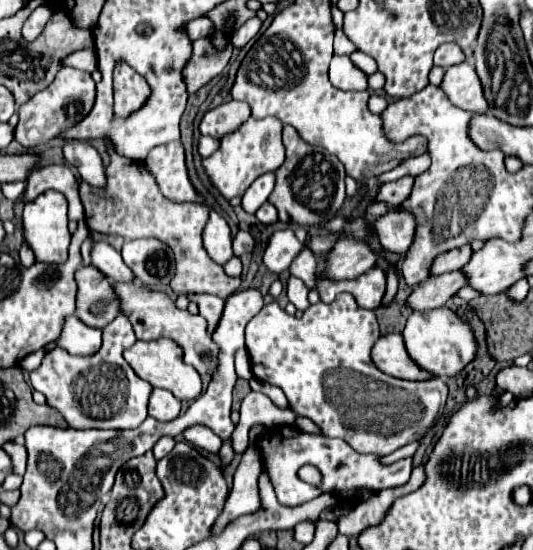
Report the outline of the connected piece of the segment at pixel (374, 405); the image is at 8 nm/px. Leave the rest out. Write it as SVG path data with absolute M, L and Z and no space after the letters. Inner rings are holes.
M338 295L332 303L310 305L302 317L288 315L276 301L264 305L246 325L246 349L252 357L252 373L256 379L280 387L288 397L290 409L312 419L322 435L344 439L358 453L388 455L412 441L418 441L442 415L448 387L440 377L426 381L402 381L384 375L370 361L370 349L380 337L374 311L360 309L352 295Z

